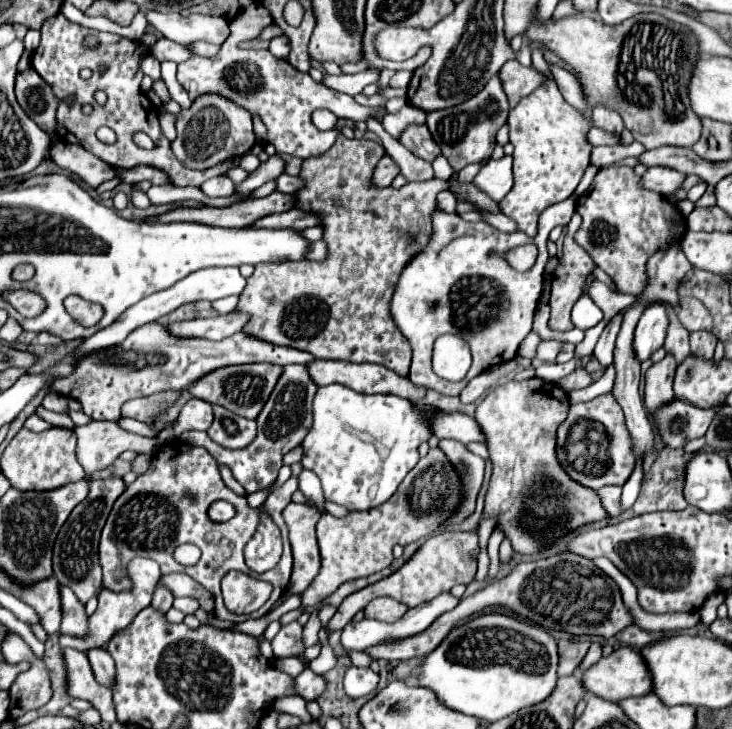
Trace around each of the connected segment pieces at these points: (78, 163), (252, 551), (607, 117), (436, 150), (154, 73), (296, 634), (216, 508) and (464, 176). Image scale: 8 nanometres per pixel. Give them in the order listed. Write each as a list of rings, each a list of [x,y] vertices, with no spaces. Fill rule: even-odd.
[[[59,140],[59,142],[55,142],[53,150],[49,152],[49,158],[59,168],[77,174],[91,188],[97,188],[99,184],[115,178],[115,168],[101,162],[97,156],[93,156],[89,150],[85,150],[81,144],[69,144],[69,142]]]
[[[261,512],[259,526],[245,546],[245,562],[249,570],[263,574],[277,566],[283,552],[281,532],[267,512]]]
[[[597,106],[597,110],[591,112],[591,122],[593,122],[593,126],[597,126],[609,134],[615,134],[615,136],[619,136],[623,130],[621,116],[615,110],[609,110],[605,106]]]
[[[409,126],[401,136],[401,144],[427,162],[433,162],[441,154],[441,148],[433,142],[427,126]]]
[[[149,54],[143,62],[143,72],[149,74],[153,80],[159,80],[161,76],[160,71],[160,62],[153,57],[152,54]]]
[[[291,622],[279,630],[279,634],[273,638],[273,654],[275,658],[287,658],[287,656],[301,656],[305,646],[301,642],[303,626],[299,622]]]
[[[215,502],[211,508],[209,508],[209,518],[215,520],[215,522],[227,522],[235,515],[235,508],[229,502]]]
[[[489,159],[484,160],[479,164],[470,164],[463,168],[458,173],[458,180],[462,183],[472,182],[479,170],[488,162]]]

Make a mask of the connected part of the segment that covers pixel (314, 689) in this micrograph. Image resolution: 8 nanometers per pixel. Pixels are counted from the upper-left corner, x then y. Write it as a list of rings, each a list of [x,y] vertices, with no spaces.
[[[305,668],[297,678],[295,678],[295,690],[297,696],[305,698],[305,700],[315,700],[317,694],[321,694],[321,690],[325,690],[325,678],[317,676],[315,672],[311,672],[310,668]]]

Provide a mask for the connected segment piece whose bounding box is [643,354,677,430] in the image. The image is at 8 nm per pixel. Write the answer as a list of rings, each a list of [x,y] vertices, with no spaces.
[[[667,354],[661,362],[653,364],[647,370],[647,374],[645,374],[645,396],[643,396],[643,400],[645,400],[645,408],[651,414],[651,422],[653,422],[655,430],[659,430],[659,428],[655,424],[653,414],[661,406],[665,406],[665,404],[669,404],[669,402],[675,400],[675,394],[673,394],[675,368],[677,368],[675,358],[671,354]]]

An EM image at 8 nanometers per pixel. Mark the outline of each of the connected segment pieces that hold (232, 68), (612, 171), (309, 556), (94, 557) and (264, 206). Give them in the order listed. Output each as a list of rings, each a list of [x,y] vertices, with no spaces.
[[[229,42],[221,46],[219,54],[213,60],[203,56],[191,56],[189,60],[181,62],[177,66],[177,80],[181,82],[181,86],[185,86],[189,98],[197,98],[213,90],[215,94],[225,94],[233,98],[251,114],[259,114],[271,134],[271,144],[277,148],[277,152],[285,152],[301,160],[325,154],[337,138],[337,130],[321,132],[313,126],[313,110],[327,108],[335,112],[335,116],[349,120],[365,120],[373,112],[371,108],[357,104],[351,96],[313,82],[307,72],[295,70],[287,60],[275,58],[269,50],[239,48]]]
[[[605,166],[597,172],[591,188],[579,198],[577,212],[583,222],[575,242],[591,254],[593,262],[613,280],[617,292],[641,294],[647,286],[647,260],[665,246],[671,246],[687,232],[685,218],[669,198],[641,188],[639,176],[629,166]]]
[[[291,502],[283,510],[283,518],[289,526],[289,538],[291,538],[293,558],[295,558],[289,592],[299,594],[311,584],[311,578],[321,568],[321,556],[319,556],[319,546],[315,536],[315,526],[321,518],[321,512],[313,506]]]
[[[109,476],[105,480],[91,480],[85,502],[75,506],[61,534],[57,534],[57,540],[53,546],[53,576],[61,584],[69,586],[77,594],[81,604],[87,604],[87,600],[101,590],[99,536],[109,516],[109,510],[113,508],[113,502],[121,496],[121,492],[125,492],[125,482],[121,476]]]
[[[273,192],[265,198],[247,198],[243,202],[231,204],[227,208],[175,208],[167,214],[161,214],[157,218],[147,218],[145,222],[199,222],[207,226],[219,226],[219,228],[245,228],[253,224],[255,220],[285,212],[293,208],[293,196]]]

